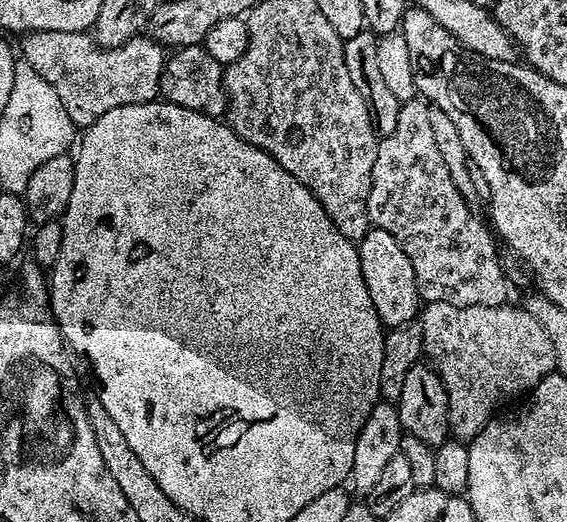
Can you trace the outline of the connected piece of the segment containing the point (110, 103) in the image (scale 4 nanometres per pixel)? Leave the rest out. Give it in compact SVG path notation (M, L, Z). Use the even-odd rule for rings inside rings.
M56 29L31 30L22 42L23 61L56 89L68 120L76 128L97 124L108 112L122 110L128 104L157 99L160 76L166 59L165 49L141 34L122 46L99 46L93 33L65 32Z

